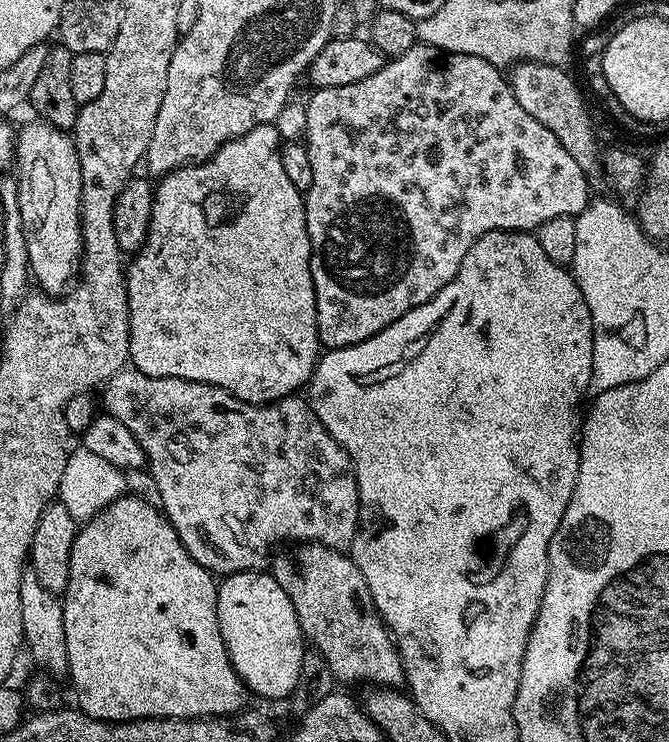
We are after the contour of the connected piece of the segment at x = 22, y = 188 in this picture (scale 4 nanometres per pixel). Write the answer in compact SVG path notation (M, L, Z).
M35 122L16 133L16 167L18 210L22 210L22 230L26 234L26 254L33 281L40 283L44 294L63 294L73 287L80 276L80 261L84 255L84 239L80 229L80 199L82 198L82 166L78 162L76 141L65 129L47 122Z

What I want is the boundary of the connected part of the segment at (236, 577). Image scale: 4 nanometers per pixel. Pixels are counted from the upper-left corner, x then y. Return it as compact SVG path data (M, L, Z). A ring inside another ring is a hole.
M264 570L225 575L216 589L216 613L228 657L245 689L249 693L257 692L268 700L283 701L291 697L302 684L300 667L303 664L306 641L298 626L298 614L294 614L294 602L290 602L286 590L278 586L275 576Z

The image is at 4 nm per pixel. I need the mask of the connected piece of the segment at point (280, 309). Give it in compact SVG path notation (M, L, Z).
M275 123L263 124L230 142L226 142L208 160L201 160L199 164L187 164L184 168L175 168L159 177L158 183L154 188L154 199L152 202L152 221L148 227L148 237L140 251L131 257L130 263L126 268L126 283L128 285L128 317L130 318L130 357L131 367L137 368L142 374L151 376L169 376L170 378L182 378L183 380L193 380L203 384L213 384L215 388L226 390L234 398L238 398L247 404L272 404L275 400L280 400L284 396L299 393L312 378L312 371L316 368L316 362L322 355L322 345L318 326L316 325L316 295L314 294L314 282L312 281L312 271L310 270L310 238L308 237L308 223L306 222L306 210L304 209L304 196L296 189L294 182L286 175L286 170L282 170L282 158L280 149L282 141Z

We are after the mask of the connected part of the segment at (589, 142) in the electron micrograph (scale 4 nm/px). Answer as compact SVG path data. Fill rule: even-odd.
M521 62L511 69L512 76L510 72L512 93L514 98L518 98L518 106L522 106L522 110L526 110L526 114L530 114L530 118L538 118L538 122L542 122L542 126L546 126L546 130L550 130L550 134L554 134L558 138L558 142L562 142L562 146L566 146L566 150L570 150L574 162L578 162L578 166L582 166L589 181L596 182L596 179L602 176L602 156L598 148L596 152L596 136L592 133L592 120L588 117L588 108L584 105L583 98L580 97L579 86L564 71L565 69L560 66Z

